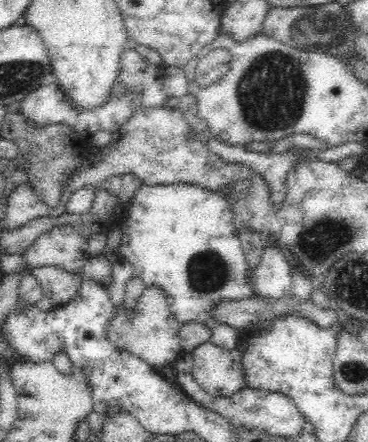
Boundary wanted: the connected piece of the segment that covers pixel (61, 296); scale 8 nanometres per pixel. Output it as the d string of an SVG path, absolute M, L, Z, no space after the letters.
M58 266L28 268L42 286L44 295L50 297L55 304L70 301L81 286L83 275L72 274Z

